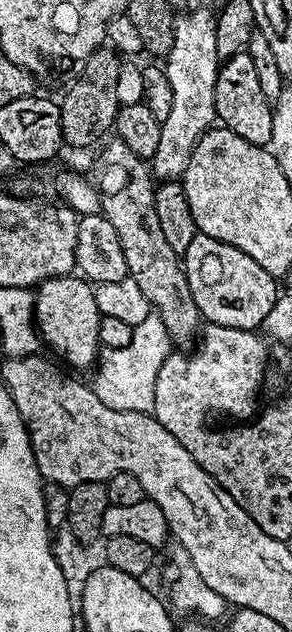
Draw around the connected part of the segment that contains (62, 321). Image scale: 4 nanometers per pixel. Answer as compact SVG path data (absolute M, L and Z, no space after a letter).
M69 274L42 281L34 294L34 320L42 340L71 366L89 368L98 360L101 344L99 323L101 312L95 302L93 285L84 278Z

